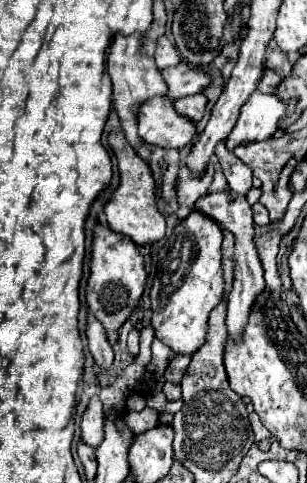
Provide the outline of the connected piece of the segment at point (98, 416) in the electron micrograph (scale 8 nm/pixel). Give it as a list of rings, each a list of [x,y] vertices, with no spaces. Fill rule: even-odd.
[[[93,397],[87,409],[89,411],[81,419],[81,441],[85,441],[85,445],[95,449],[95,445],[103,441],[103,427],[105,427],[105,413],[99,397]]]

